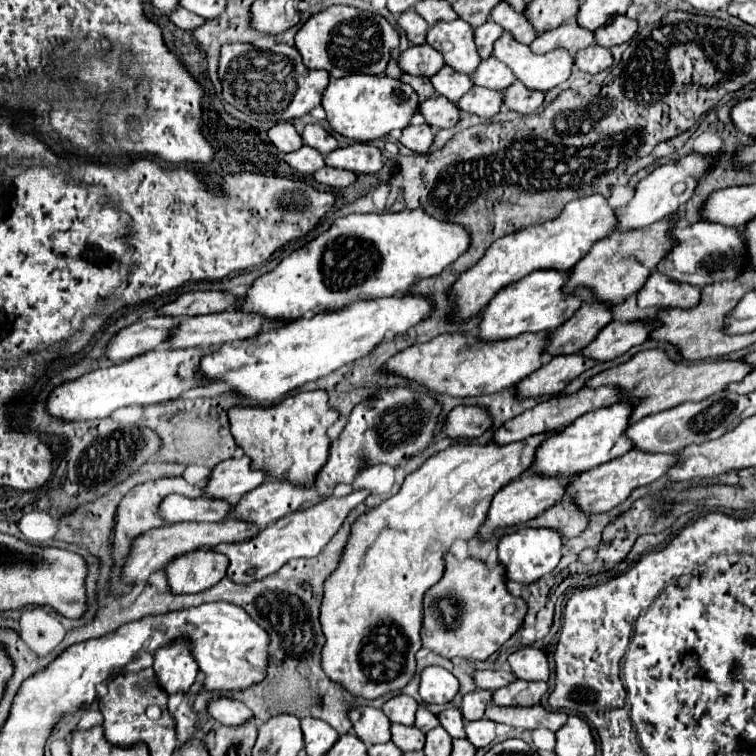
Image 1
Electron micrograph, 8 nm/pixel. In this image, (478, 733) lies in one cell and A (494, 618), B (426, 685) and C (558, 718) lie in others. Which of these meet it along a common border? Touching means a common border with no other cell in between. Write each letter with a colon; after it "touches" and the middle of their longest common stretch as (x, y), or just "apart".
A: apart
B: apart
C: touches (490, 719)

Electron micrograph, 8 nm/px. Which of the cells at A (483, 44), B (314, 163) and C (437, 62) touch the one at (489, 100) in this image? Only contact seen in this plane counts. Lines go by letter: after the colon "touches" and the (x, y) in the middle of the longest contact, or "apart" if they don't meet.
A: apart
B: apart
C: apart

